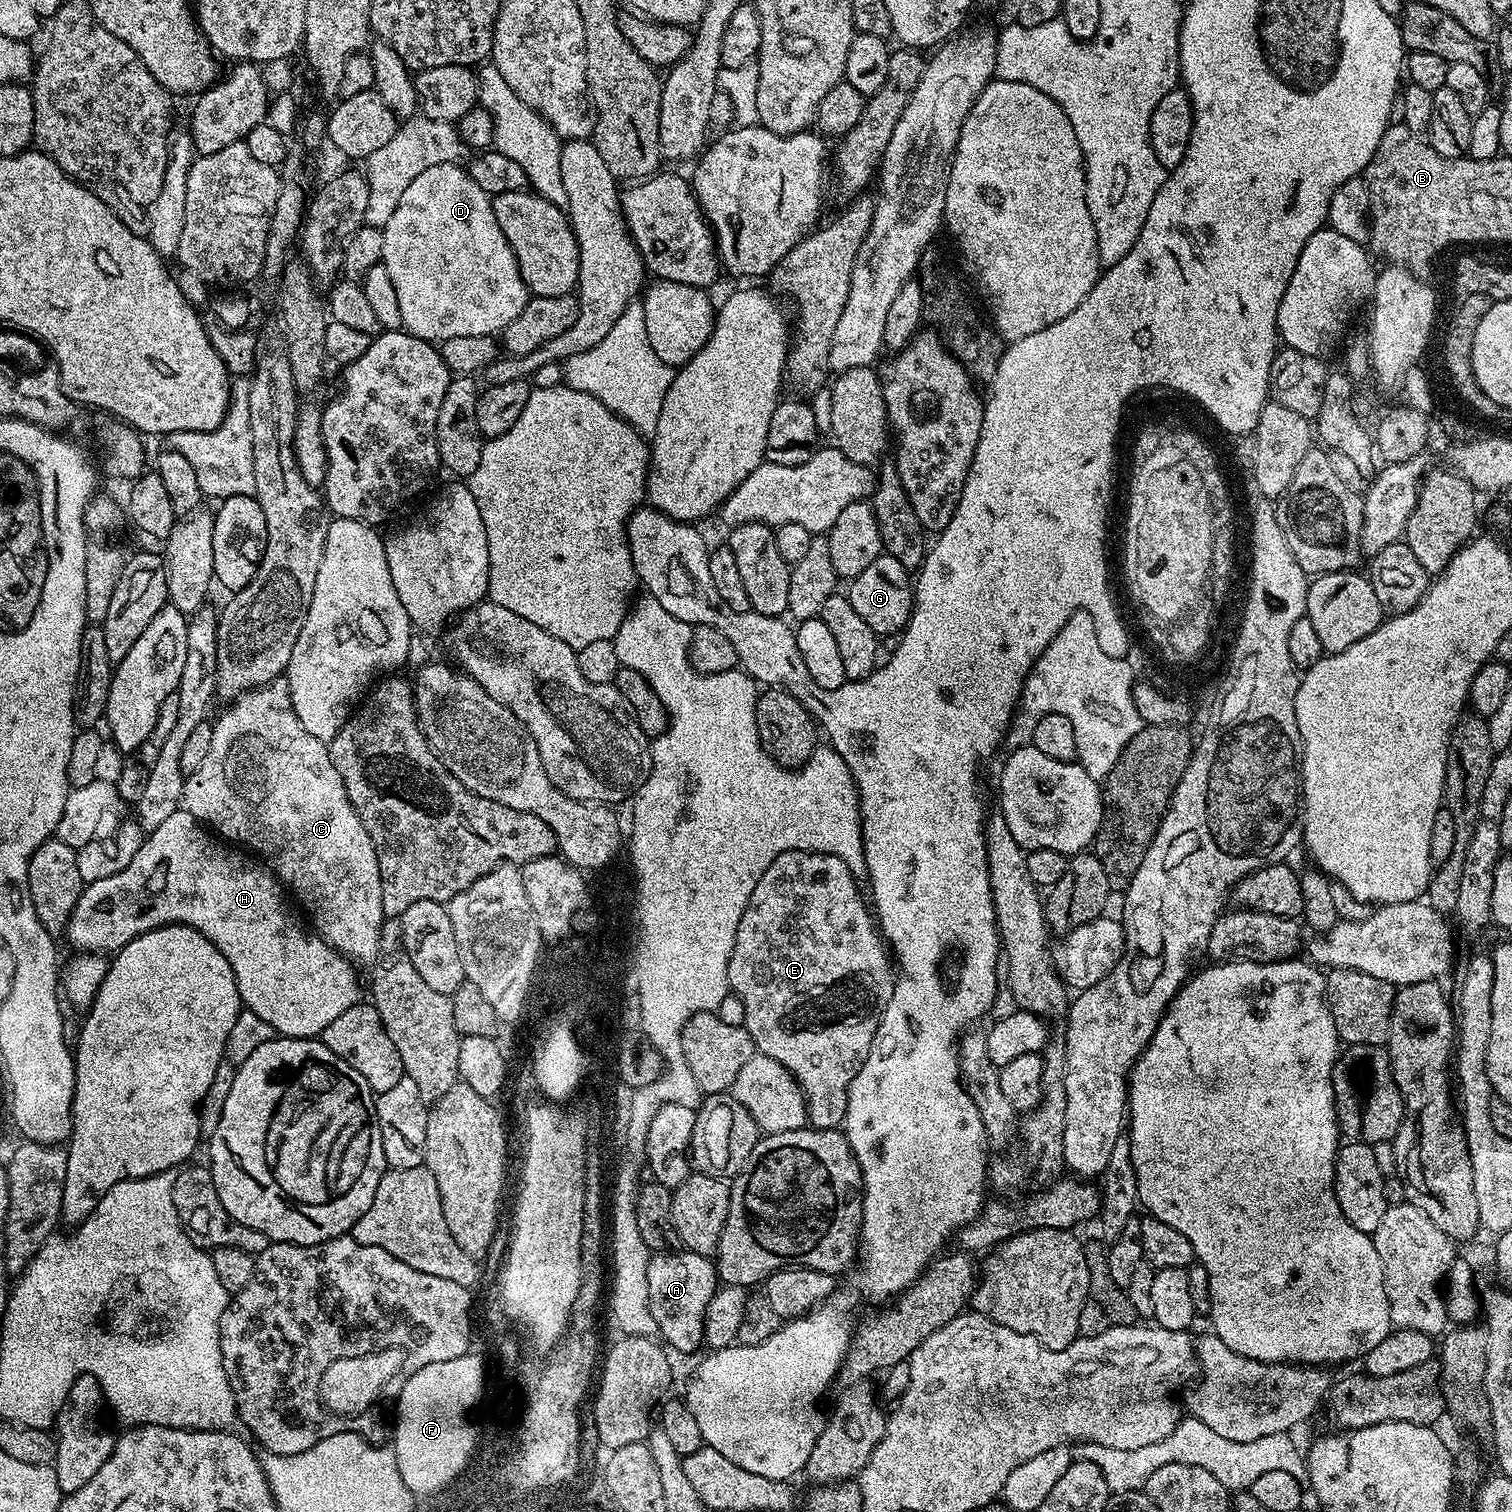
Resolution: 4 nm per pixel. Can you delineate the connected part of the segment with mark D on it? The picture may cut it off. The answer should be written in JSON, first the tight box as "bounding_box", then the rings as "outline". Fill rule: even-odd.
{"bounding_box":[382,165,530,342],"outline":[[[461,165],[431,166],[418,175],[418,178],[403,191],[397,209],[394,210],[394,214],[391,215],[383,230],[382,263],[386,266],[390,279],[394,282],[394,294],[398,298],[398,310],[400,311],[400,323],[403,331],[410,333],[410,335],[433,342],[471,335],[495,337],[497,334],[503,333],[505,326],[514,322],[514,318],[518,318],[518,314],[522,314],[522,310],[528,304],[530,293],[520,273],[514,250],[510,246],[510,242],[506,242],[506,234],[502,234],[502,226],[498,226],[493,197],[484,192],[482,186],[478,186],[478,182],[474,182],[474,178],[470,178],[470,174]]]}

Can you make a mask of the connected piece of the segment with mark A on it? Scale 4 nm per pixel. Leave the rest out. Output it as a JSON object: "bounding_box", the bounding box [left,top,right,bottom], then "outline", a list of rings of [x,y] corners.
{"bounding_box":[646,1250,718,1352],"outline":[[[687,1250],[655,1253],[648,1261],[646,1287],[650,1290],[650,1314],[658,1322],[663,1343],[680,1352],[696,1352],[702,1348],[706,1310],[718,1287],[715,1263],[707,1256]]]}

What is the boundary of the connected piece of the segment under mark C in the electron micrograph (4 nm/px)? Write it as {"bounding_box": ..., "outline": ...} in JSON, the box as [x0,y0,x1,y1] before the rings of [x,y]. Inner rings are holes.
{"bounding_box":[183,679,386,962],"outline":[[[287,679],[272,680],[260,688],[251,689],[235,697],[229,704],[232,705],[212,724],[214,742],[210,742],[210,751],[202,762],[202,767],[199,770],[194,770],[194,774],[187,776],[184,781],[183,811],[188,812],[194,819],[211,829],[217,837],[223,838],[233,845],[243,846],[255,853],[267,867],[275,872],[276,879],[291,893],[294,900],[294,895],[296,895],[297,901],[295,900],[295,903],[297,905],[300,903],[313,916],[311,927],[331,948],[336,949],[337,952],[347,956],[353,962],[359,962],[359,960],[375,961],[376,951],[380,945],[380,931],[386,919],[382,910],[382,878],[378,870],[378,854],[374,850],[374,842],[370,838],[370,834],[366,834],[366,826],[362,826],[362,822],[346,794],[342,774],[338,774],[338,770],[334,770],[334,762],[328,753],[328,744],[314,738],[314,734],[308,733],[302,727],[302,722],[298,722],[298,714],[294,714],[294,702],[290,698]]]}

